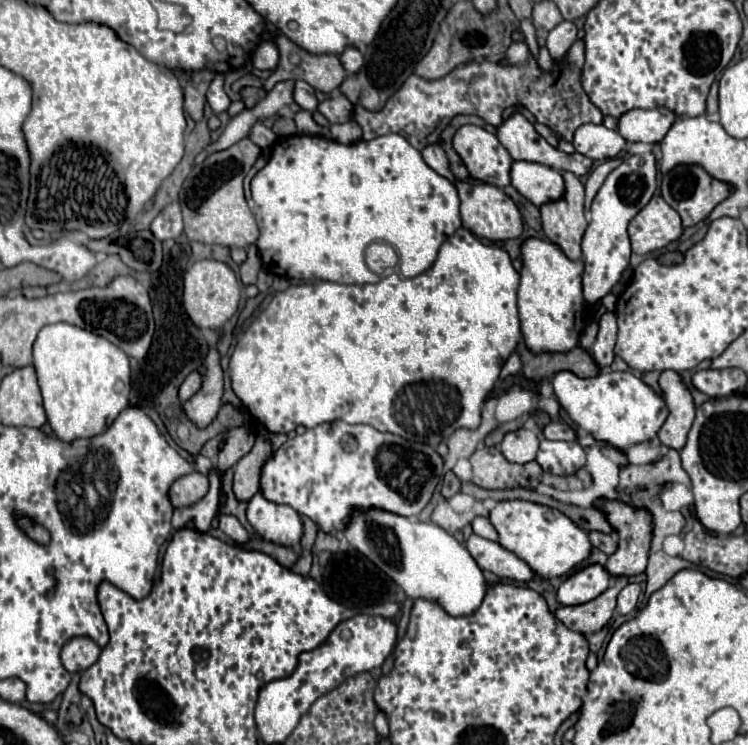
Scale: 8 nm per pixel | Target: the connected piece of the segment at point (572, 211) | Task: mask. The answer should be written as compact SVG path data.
M564 173L564 197L540 205L542 229L552 243L558 243L568 259L580 259L580 241L586 231L584 185L574 173Z

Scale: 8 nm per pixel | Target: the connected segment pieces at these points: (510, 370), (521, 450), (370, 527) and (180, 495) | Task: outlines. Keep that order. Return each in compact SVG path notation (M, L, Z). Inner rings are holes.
M512 353L512 355L504 361L500 377L504 379L504 377L508 377L508 375L514 375L514 373L520 371L520 367L522 367L522 365L520 365L520 357L518 357L518 353Z
M522 427L518 431L504 435L504 439L500 443L500 451L512 463L528 463L528 461L536 459L539 444L540 438L536 437L536 433Z
M354 509L344 529L354 549L394 579L410 599L436 599L450 615L472 615L486 593L482 569L464 545L434 523L410 521L384 509Z
M194 471L174 481L174 485L170 487L170 501L174 507L188 507L200 501L206 493L208 493L208 477Z

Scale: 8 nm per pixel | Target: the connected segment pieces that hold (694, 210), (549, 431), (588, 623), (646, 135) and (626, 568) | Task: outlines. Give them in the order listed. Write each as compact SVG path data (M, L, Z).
M682 165L664 175L660 191L664 201L682 217L682 227L692 227L704 221L710 211L730 195L730 185L710 179L710 175L706 175L706 171L702 171L702 167L698 165Z
M552 421L550 425L546 425L542 433L546 439L564 439L564 441L576 441L578 439L578 435L572 427L568 427L566 423L558 423L558 421Z
M604 591L596 599L580 605L562 605L556 609L556 617L572 631L590 635L600 631L616 609L618 591Z
M630 109L618 117L618 131L626 141L660 143L666 131L672 127L676 115L660 109Z
M614 499L614 501L600 501L598 509L606 515L610 527L614 529L618 537L618 549L612 553L606 561L606 569L610 575L638 575L644 573L646 563L648 563L648 551L650 551L650 539L652 539L652 515L648 509L636 509L634 505Z

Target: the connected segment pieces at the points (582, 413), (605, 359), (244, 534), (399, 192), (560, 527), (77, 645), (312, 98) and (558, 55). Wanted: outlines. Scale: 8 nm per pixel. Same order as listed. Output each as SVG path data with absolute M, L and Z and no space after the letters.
M558 371L552 377L552 387L560 407L578 427L620 451L636 443L652 441L666 421L664 399L628 371L602 371L588 379L582 379L572 371Z
M606 311L602 317L600 317L600 331L598 331L598 337L592 345L592 355L596 359L596 363L600 367L608 367L614 359L614 343L616 343L616 333L618 333L618 327L616 327L616 315Z
M220 515L220 525L222 525L222 531L234 541L234 543L246 543L250 537L248 537L248 531L242 527L242 523L232 517L232 515Z
M296 133L296 135L286 135L286 137L280 137L274 151L272 151L272 157L270 161L254 175L252 179L252 201L254 201L254 217L258 221L258 229L260 229L260 237L256 241L258 245L258 251L260 251L260 259L262 259L262 265L274 273L274 275L280 275L280 277L288 277L288 279L298 279L298 281L314 281L314 279L322 279L322 281L334 281L334 283L358 283L358 285L364 285L364 283L376 283L378 281L378 275L372 273L366 263L364 263L364 251L370 243L374 241L386 241L382 243L388 243L390 247L394 247L398 251L398 257L400 257L400 271L404 277L414 277L414 275L420 275L422 271L426 271L434 259L436 259L436 253L440 249L440 245L458 229L462 227L460 223L460 213L458 213L458 191L456 187L442 175L438 175L434 169L430 169L420 151L416 151L402 135L396 135L396 133L390 133L390 135L382 135L382 137L376 137L372 141L358 141L358 143L350 143L350 145L342 145L338 141L332 141L332 139L326 139L326 137L320 137L320 135L302 135Z
M498 501L490 511L490 523L498 531L498 543L528 563L528 567L542 579L552 579L568 573L572 567L580 565L592 549L588 533L584 533L560 511L538 503Z
M72 637L62 647L62 665L72 671L84 671L94 665L100 657L100 647L90 637Z
M296 81L296 89L294 89L294 101L306 109L306 111L314 111L318 107L318 97L314 87L310 87L304 81Z
M562 21L558 27L554 27L548 33L546 47L548 47L552 59L560 61L562 57L566 57L566 53L574 41L576 41L576 25L572 21Z

